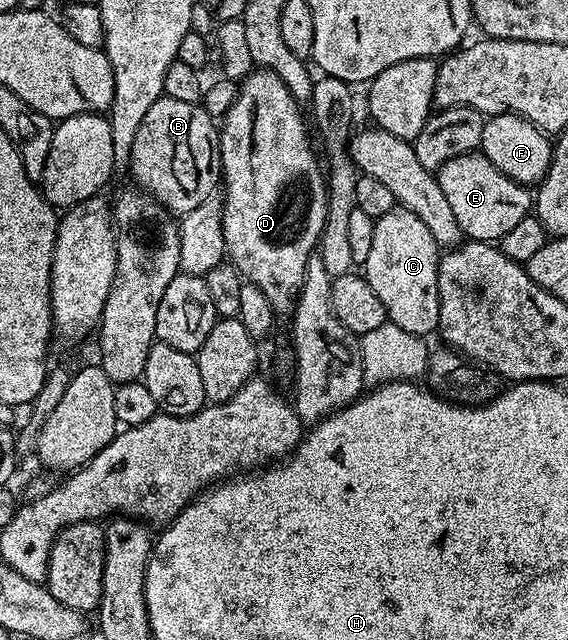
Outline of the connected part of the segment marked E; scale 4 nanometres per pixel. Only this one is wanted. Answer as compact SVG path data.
M481 152L461 154L436 171L440 189L456 215L456 224L460 224L463 235L476 242L497 243L520 220L531 217L532 194L521 182L506 178Z

